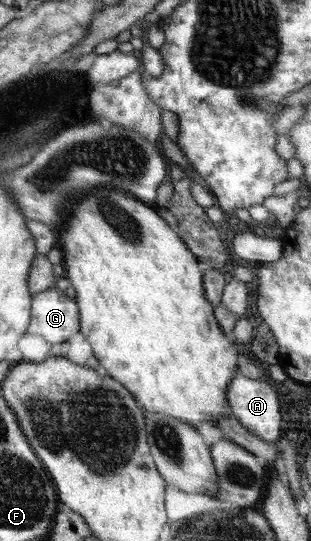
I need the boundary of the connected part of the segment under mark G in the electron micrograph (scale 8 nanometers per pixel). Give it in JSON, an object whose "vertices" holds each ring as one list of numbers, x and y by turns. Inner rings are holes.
{"vertices":[[55,286,46,291,32,294,31,315,33,318,27,327,27,333,42,336,52,345,64,343,70,335,80,331,79,304,76,303,75,298,69,297]]}

